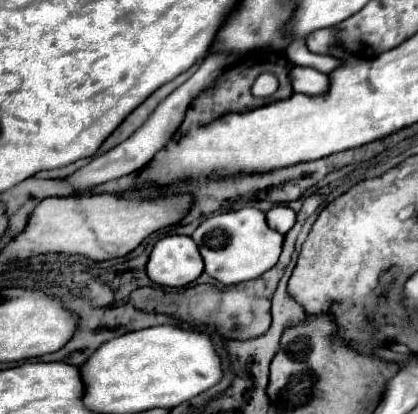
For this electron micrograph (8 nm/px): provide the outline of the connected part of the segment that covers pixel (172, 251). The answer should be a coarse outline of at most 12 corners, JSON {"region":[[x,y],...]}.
{"region":[[190,236],[154,244],[146,270],[154,284],[180,288],[202,274]]}

